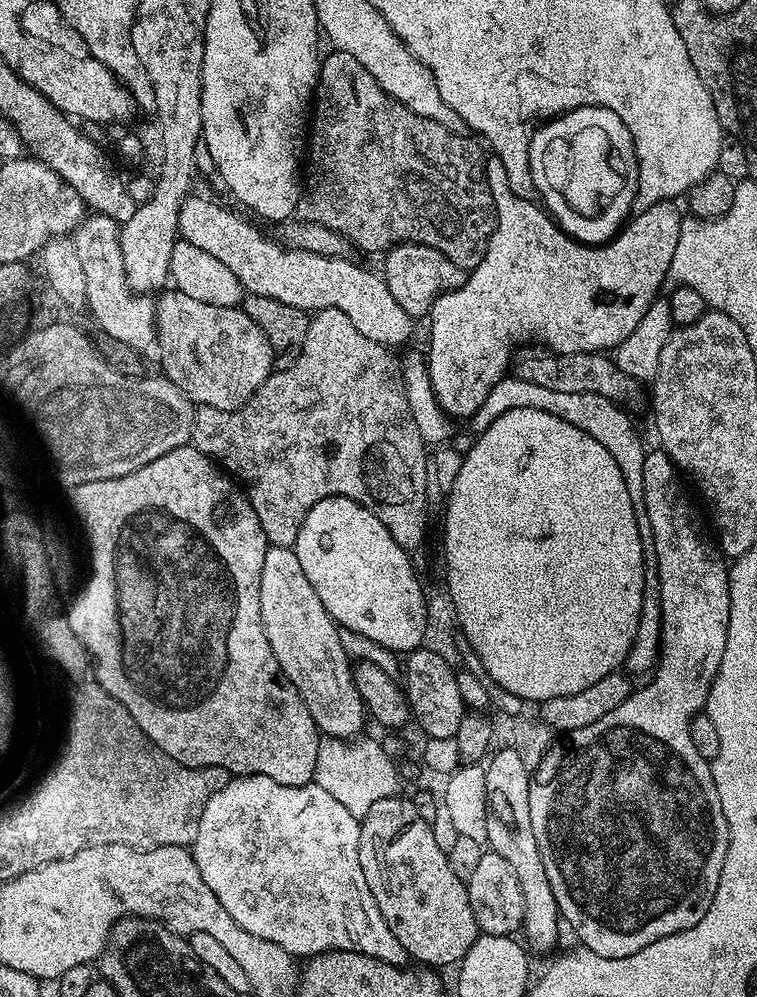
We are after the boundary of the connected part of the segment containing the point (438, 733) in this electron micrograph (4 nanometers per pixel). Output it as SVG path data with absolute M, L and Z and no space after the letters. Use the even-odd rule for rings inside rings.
M419 647L407 653L402 668L408 671L406 695L411 719L425 733L427 739L454 738L458 734L458 726L462 726L462 718L466 714L466 705L462 702L462 690L458 690L457 669L449 664L446 658L434 654L426 647Z

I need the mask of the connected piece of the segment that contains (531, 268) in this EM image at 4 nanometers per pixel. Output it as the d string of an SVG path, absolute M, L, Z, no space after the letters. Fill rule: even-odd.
M489 159L487 166L488 185L496 207L496 229L491 242L488 243L488 249L482 258L482 262L468 272L468 281L461 288L455 288L453 292L442 294L432 304L430 313L430 321L432 320L432 349L429 350L428 354L426 353L426 363L433 383L433 392L436 394L441 409L447 417L455 418L457 416L458 419L464 421L467 421L483 406L490 394L490 390L494 390L497 382L509 375L510 365L514 360L514 352L512 356L512 340L528 340L524 342L539 342L544 346L554 346L555 351L562 354L574 354L575 352L604 354L609 350L615 350L623 340L630 338L634 326L638 326L638 322L642 322L642 314L646 314L646 310L651 306L653 300L661 295L660 287L663 286L668 272L673 271L672 259L674 258L674 249L678 246L678 230L682 219L682 213L675 208L677 205L673 201L663 200L654 206L650 206L650 210L635 213L623 225L622 231L613 236L608 243L598 245L580 243L574 237L565 233L557 224L557 221L539 203L526 198L518 198L518 194L514 194L514 190L510 186L510 178L506 174L506 166L502 166L499 159Z

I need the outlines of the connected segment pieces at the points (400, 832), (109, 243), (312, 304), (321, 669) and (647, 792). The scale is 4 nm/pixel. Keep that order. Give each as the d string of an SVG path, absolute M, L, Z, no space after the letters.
M397 794L390 798L382 798L382 802L374 802L368 815L363 817L360 825L360 861L366 874L366 882L370 886L370 894L374 894L374 902L378 902L378 910L382 910L382 918L386 918L386 926L402 942L413 961L424 966L436 964L459 965L470 950L471 944L480 936L480 927L476 925L474 910L470 906L468 886L465 880L458 878L454 870L450 870L448 853L438 846L438 838L434 838L434 830L429 820L422 818L416 809L416 800L403 800Z
M99 214L85 215L84 221L71 233L74 246L78 246L78 255L82 258L82 271L86 274L86 290L88 291L87 311L92 311L96 324L101 333L112 338L118 338L120 342L126 342L126 346L147 350L157 343L156 339L156 300L148 294L134 294L128 284L124 255L120 245L120 225L114 222L114 218Z
M196 195L185 196L178 212L180 236L192 246L199 246L206 250L206 254L218 258L218 262L223 262L233 272L234 278L242 282L245 293L278 298L278 302L298 306L298 310L309 314L327 308L342 310L342 314L354 322L354 327L365 338L392 350L396 350L403 340L411 338L413 317L398 306L394 294L390 294L390 286L386 286L379 271L371 272L355 264L348 256L323 256L285 246L279 239L276 241L263 236L250 221L223 208L218 201Z
M277 544L269 547L266 562L262 562L260 609L280 671L298 690L316 727L324 736L339 740L359 737L363 733L360 731L366 721L366 709L358 694L353 661L348 661L341 629L326 606L322 606L322 598L318 598L314 586L310 586L295 547Z
M656 446L654 450L645 451L642 462L642 486L646 514L650 517L650 530L654 530L654 554L658 554L658 582L660 583L660 655L654 665L655 672L645 688L637 687L606 718L598 718L594 726L582 726L582 730L561 735L548 748L542 762L531 773L530 782L530 826L534 826L534 842L538 842L538 850L542 854L542 866L546 866L546 878L550 878L550 886L554 886L554 898L560 907L563 923L576 931L579 943L589 948L594 954L602 954L602 958L626 958L630 954L638 954L642 946L650 946L650 942L658 942L658 938L666 938L670 934L678 934L698 922L702 922L702 914L710 910L710 902L714 902L714 894L718 890L718 878L722 878L722 862L726 862L728 849L728 823L726 814L722 814L722 802L718 798L718 790L714 786L712 766L709 761L698 754L698 746L694 746L692 737L692 717L703 713L708 702L708 691L716 677L718 666L722 662L722 650L726 650L728 637L728 619L730 618L730 590L728 589L728 569L725 557L719 547L711 539L704 537L700 524L695 520L696 512L680 485L681 473L676 463L664 453L664 449Z

